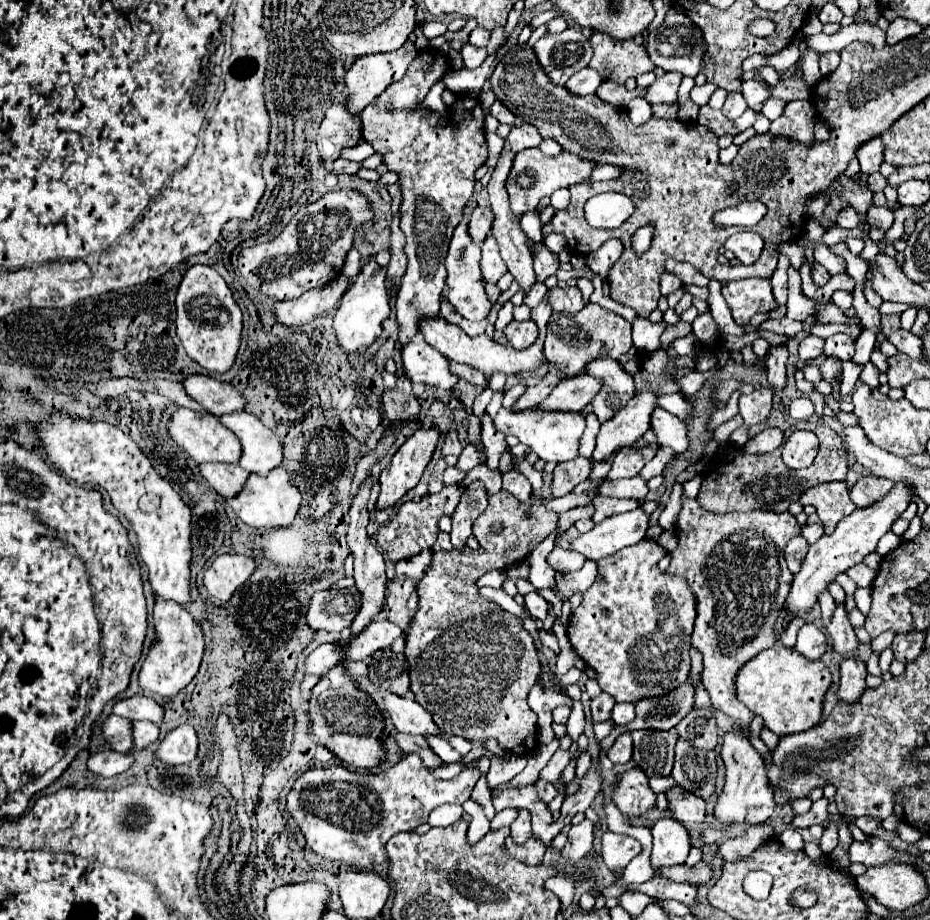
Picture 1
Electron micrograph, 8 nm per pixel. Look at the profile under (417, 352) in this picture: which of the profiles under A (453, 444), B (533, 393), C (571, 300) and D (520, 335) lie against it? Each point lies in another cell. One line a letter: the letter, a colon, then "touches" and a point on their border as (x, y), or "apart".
A: apart
B: apart
C: apart
D: apart

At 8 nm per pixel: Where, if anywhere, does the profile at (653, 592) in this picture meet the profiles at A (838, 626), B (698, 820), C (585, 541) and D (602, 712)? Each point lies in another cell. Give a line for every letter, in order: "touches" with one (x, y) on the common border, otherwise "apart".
A: apart
B: apart
C: touches (620, 548)
D: touches (611, 695)

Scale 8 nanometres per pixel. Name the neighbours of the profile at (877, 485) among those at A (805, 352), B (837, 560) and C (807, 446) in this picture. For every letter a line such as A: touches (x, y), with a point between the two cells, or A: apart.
A: apart
B: touches (876, 500)
C: apart

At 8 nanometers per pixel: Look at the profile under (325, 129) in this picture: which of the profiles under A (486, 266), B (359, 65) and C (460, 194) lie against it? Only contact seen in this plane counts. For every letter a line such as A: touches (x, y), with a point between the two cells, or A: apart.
A: apart
B: touches (348, 111)
C: touches (360, 127)

